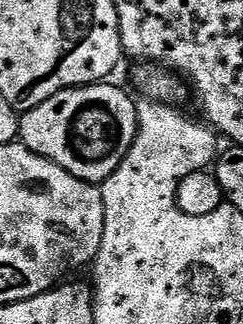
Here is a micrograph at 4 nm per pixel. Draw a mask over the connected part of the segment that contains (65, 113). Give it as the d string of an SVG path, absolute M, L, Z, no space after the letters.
M108 81L95 82L91 86L76 86L70 90L61 90L55 96L43 100L33 110L24 111L20 115L20 141L31 152L59 164L71 176L84 182L100 184L106 182L119 168L119 164L127 156L131 144L137 135L137 102L125 90L117 86L109 86Z

